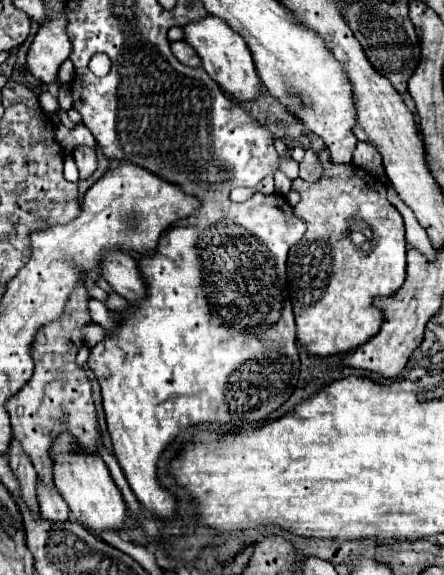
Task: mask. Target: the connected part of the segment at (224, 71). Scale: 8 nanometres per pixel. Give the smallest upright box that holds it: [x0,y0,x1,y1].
[185,16,261,102]

